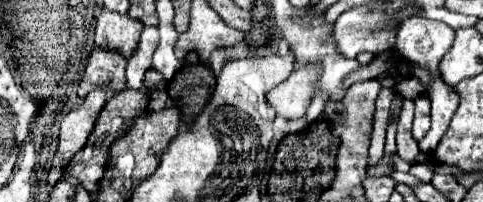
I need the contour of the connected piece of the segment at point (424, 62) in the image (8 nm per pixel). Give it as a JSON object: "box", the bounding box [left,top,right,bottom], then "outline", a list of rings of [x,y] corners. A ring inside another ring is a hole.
{"box":[393,16,455,74],"outline":[[[411,16],[399,24],[393,48],[405,60],[439,74],[439,60],[447,54],[453,40],[455,30],[447,24],[423,16]]]}

